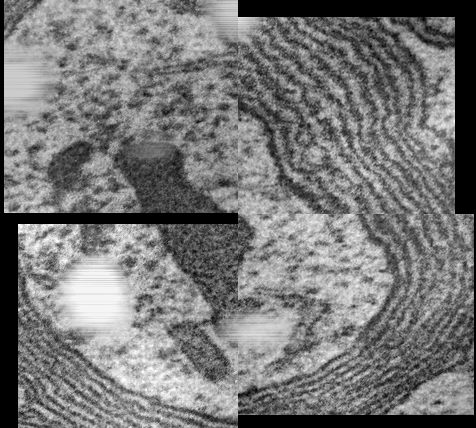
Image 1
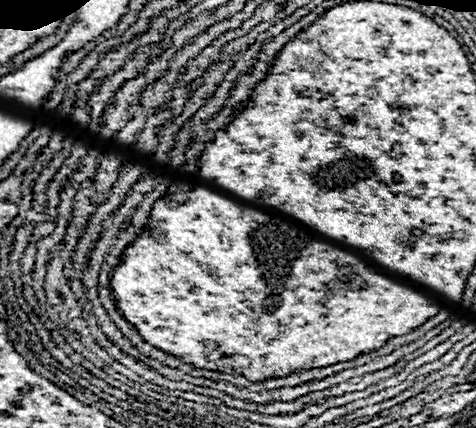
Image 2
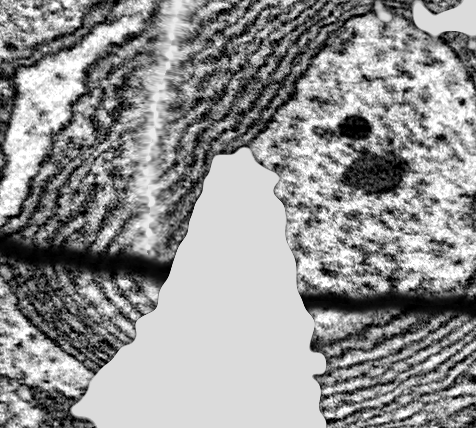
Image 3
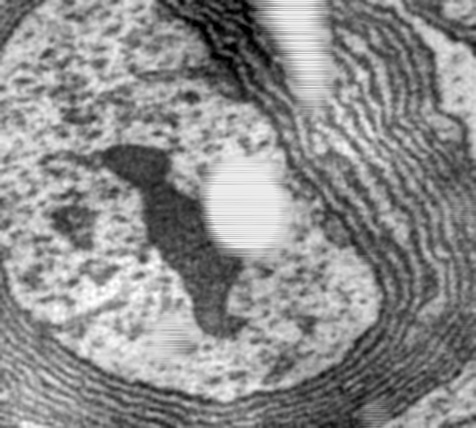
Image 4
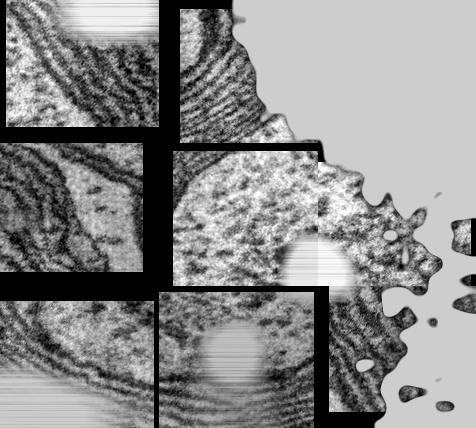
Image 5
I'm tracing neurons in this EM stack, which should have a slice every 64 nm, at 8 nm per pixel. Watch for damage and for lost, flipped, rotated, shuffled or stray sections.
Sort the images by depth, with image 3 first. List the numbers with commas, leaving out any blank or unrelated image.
3, 5, 2, 4, 1

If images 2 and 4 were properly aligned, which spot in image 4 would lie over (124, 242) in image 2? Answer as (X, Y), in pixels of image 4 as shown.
(360, 261)

